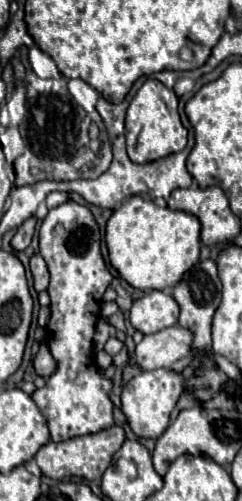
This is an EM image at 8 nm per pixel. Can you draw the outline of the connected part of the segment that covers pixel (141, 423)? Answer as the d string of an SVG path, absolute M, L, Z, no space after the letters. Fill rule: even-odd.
M172 369L138 373L132 381L124 385L124 391L122 391L122 411L128 417L132 431L142 439L148 439L148 437L158 439L166 431L170 423L170 413L184 391L186 391L186 379L182 377L182 373L176 373Z

